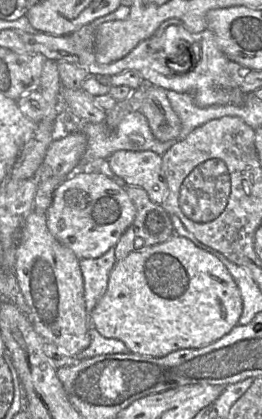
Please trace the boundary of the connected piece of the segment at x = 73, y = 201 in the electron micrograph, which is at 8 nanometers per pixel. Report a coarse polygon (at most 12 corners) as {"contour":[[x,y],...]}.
{"contour":[[83,169],[46,218],[80,260],[114,248],[135,215],[124,188]]}

